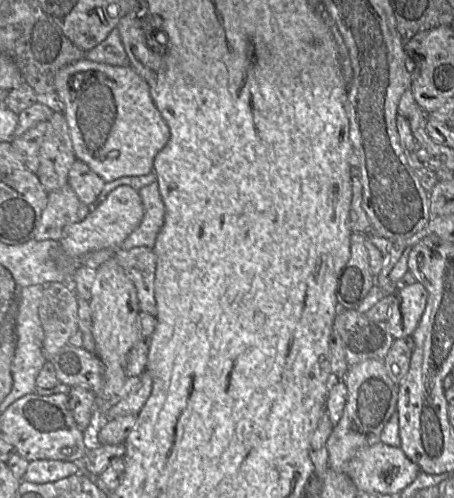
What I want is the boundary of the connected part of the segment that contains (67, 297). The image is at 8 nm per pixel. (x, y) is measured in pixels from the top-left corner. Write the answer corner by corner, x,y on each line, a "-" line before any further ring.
62,282
46,284
38,313
44,331
43,352
48,360
67,345
70,337
78,331
78,300
75,291

